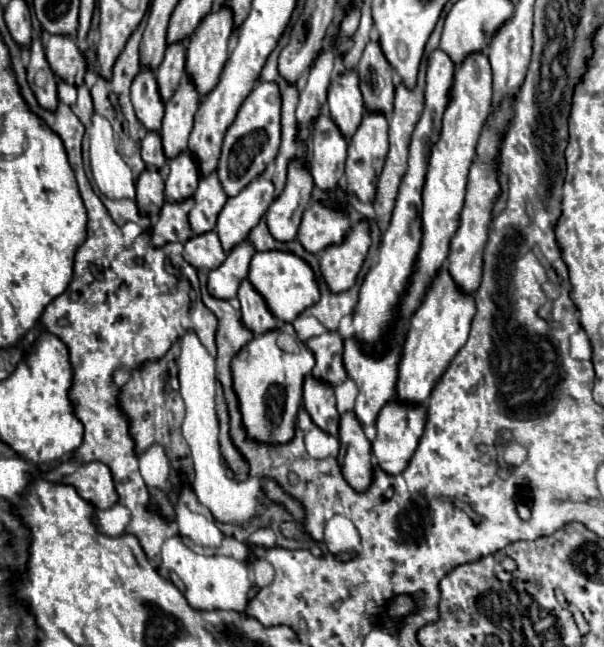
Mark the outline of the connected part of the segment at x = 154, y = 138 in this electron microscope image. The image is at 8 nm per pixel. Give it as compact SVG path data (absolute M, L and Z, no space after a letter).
M146 132L144 140L142 140L142 160L146 162L148 168L162 168L166 162L164 156L164 148L162 148L162 140L158 132Z

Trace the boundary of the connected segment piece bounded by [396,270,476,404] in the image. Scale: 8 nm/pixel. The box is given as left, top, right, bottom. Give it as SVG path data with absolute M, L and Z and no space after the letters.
M440 270L426 292L422 306L416 310L408 324L396 384L396 394L400 400L410 404L420 404L428 400L432 388L442 378L456 352L466 344L474 312L474 298L460 292L450 274L446 274L446 270Z

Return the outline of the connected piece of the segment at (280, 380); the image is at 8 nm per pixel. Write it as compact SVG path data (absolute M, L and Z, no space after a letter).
M282 324L262 336L254 336L232 360L234 390L238 394L246 432L254 440L272 444L288 442L294 436L296 412L302 404L302 382L314 368L314 354L302 340L296 338L298 352L288 352L278 344L278 336L284 332L296 338L294 326Z

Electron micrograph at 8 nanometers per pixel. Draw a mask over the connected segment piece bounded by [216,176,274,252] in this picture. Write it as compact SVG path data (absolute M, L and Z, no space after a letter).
M266 176L254 178L246 190L228 198L222 212L218 214L216 232L226 252L230 252L236 244L246 240L248 232L258 224L258 220L268 210L274 200L274 184Z

